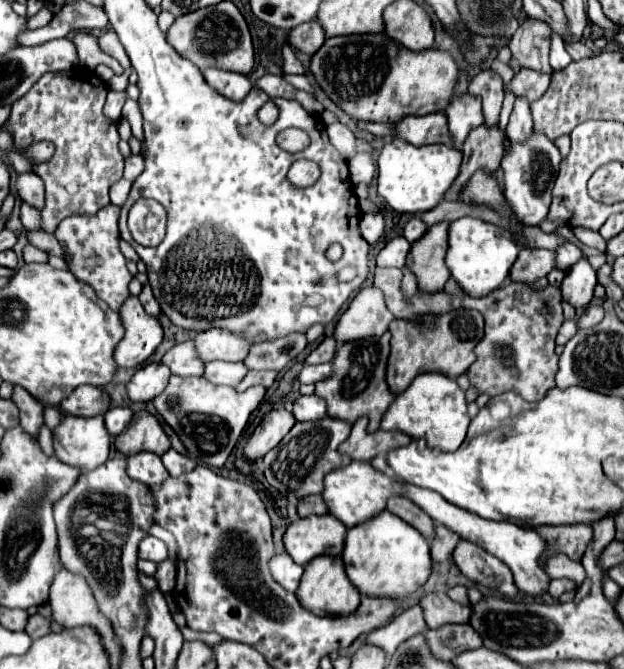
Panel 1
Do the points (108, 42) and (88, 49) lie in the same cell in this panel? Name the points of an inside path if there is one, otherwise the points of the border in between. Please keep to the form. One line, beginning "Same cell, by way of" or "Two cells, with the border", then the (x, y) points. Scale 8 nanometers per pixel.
Two cells, with the border (98, 39), (100, 49), (106, 55), (117, 59), (124, 71)

